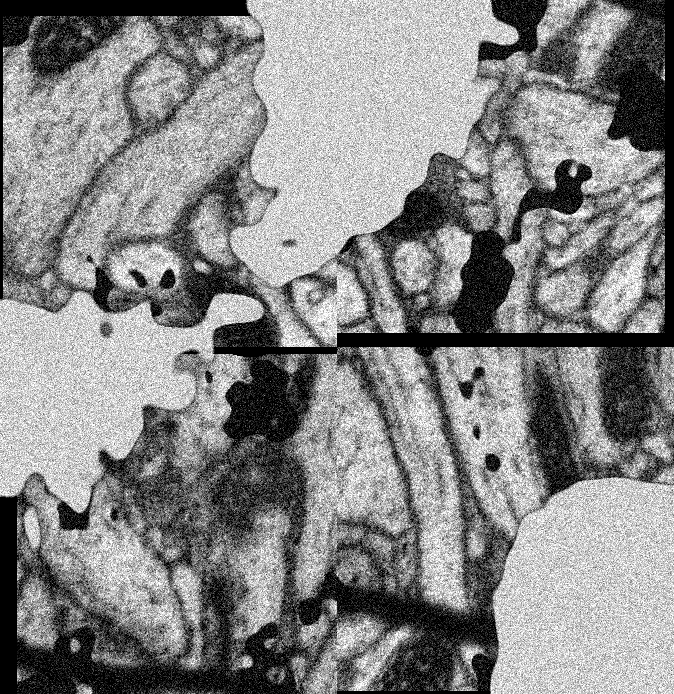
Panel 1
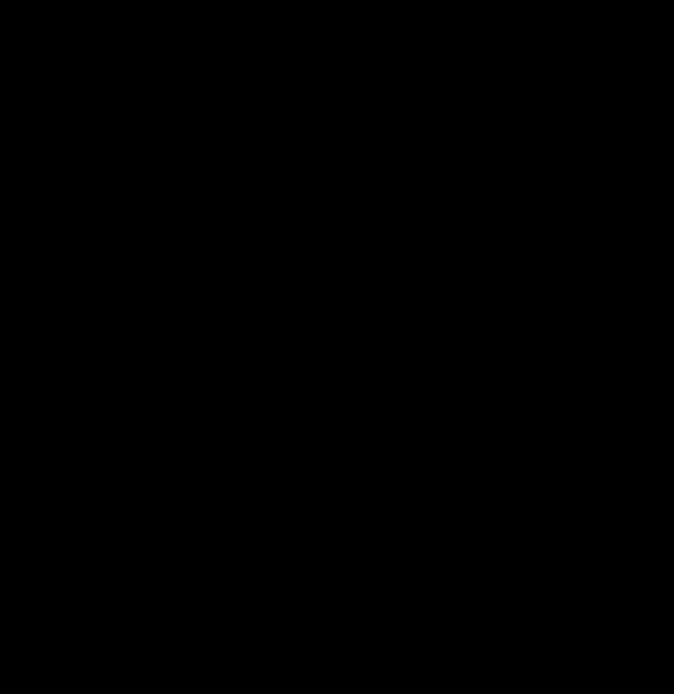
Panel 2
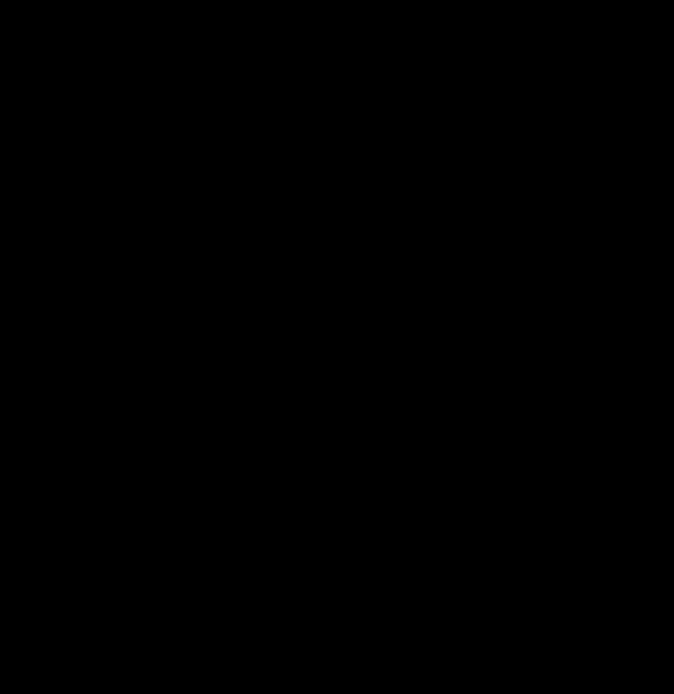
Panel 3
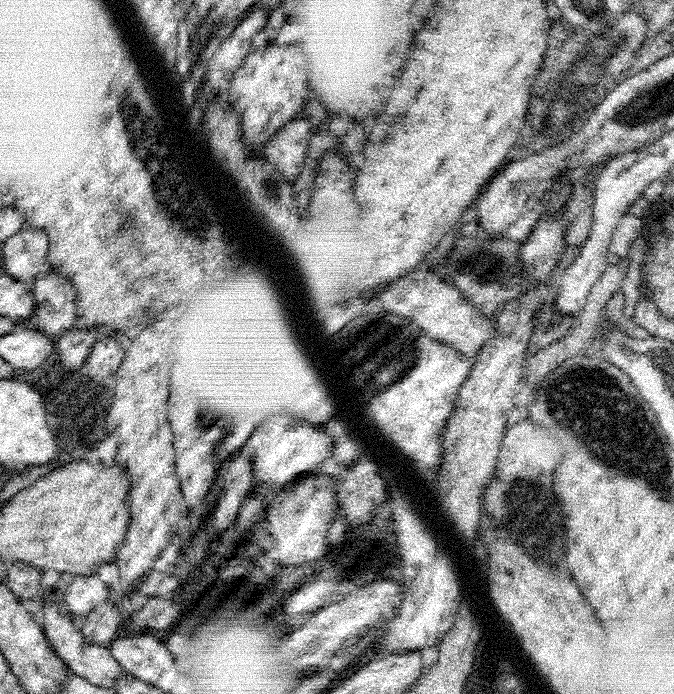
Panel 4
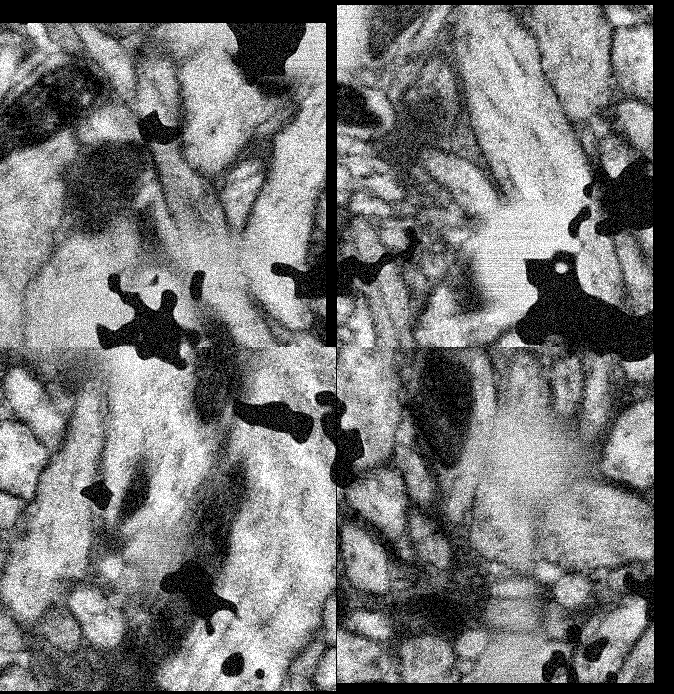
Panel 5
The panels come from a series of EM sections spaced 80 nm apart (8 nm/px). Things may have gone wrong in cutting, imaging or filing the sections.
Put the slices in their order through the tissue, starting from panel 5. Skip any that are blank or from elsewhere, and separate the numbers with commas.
5, 4, 1

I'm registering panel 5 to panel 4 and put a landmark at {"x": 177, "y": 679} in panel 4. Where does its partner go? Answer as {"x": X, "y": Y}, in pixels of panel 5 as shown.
{"x": 474, "y": 674}

